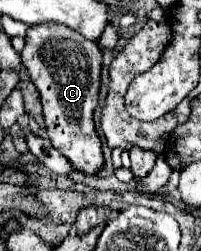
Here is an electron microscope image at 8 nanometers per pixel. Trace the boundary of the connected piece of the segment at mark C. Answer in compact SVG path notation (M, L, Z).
M61 23L29 27L25 49L21 51L21 61L41 95L45 131L51 145L59 149L75 169L87 175L95 175L103 167L101 139L93 121L95 107L99 105L101 59L103 55L97 43L77 35L77 31L69 31L69 27L61 27Z

